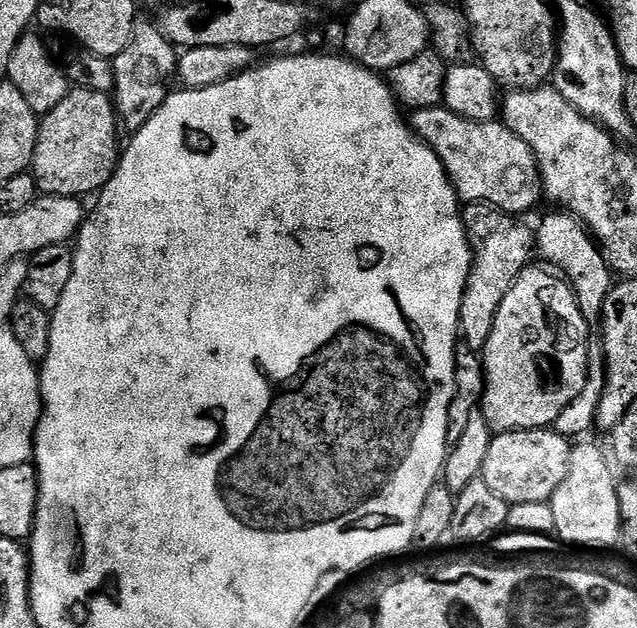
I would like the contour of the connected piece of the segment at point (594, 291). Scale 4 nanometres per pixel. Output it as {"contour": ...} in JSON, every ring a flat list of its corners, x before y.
{"contour":[[551,210,551,213,534,229,534,251,544,265,550,266,570,284,585,314,589,326,599,326,603,322,605,298,609,298,613,287,613,273,608,264,604,249,577,217,566,210]]}

